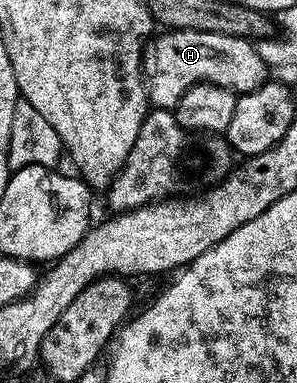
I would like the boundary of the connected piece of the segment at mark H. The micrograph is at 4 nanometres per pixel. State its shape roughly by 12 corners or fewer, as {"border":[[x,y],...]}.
{"border":[[159,32],[148,101],[173,110],[194,85],[241,95],[268,66],[248,39]]}

